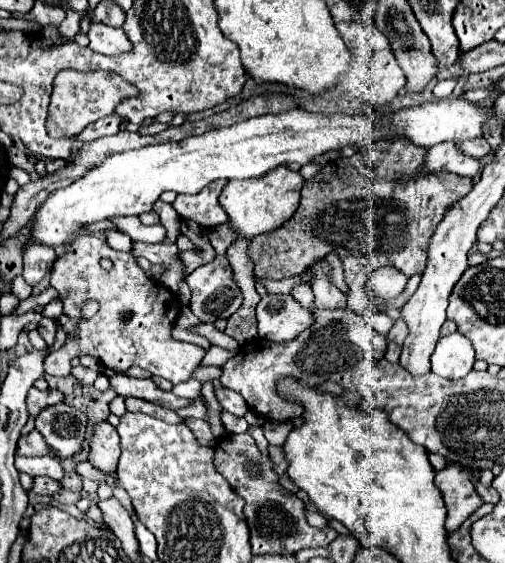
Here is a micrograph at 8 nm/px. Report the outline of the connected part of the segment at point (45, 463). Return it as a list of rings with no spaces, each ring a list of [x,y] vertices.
[[[16,455],[16,469],[24,471],[32,477],[46,475],[50,479],[60,481],[64,477],[64,469],[58,457],[20,457]]]

